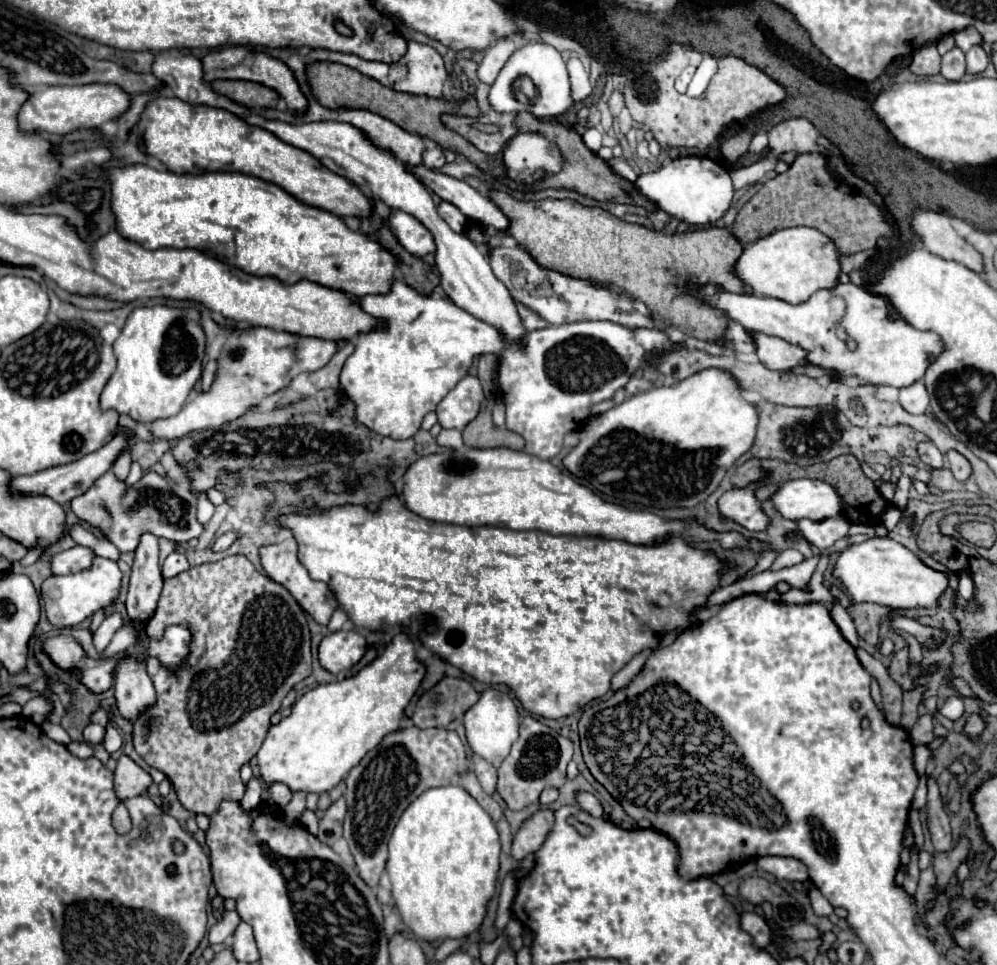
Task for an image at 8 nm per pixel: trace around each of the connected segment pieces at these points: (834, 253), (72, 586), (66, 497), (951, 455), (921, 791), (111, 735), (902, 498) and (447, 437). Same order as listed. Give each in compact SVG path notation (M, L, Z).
M788 227L748 243L734 263L734 273L754 295L774 297L796 305L808 301L818 289L832 289L838 285L838 257L838 249L824 233L812 227Z
M94 557L92 567L78 571L76 575L62 575L62 577L52 575L52 577L48 577L42 583L42 591L40 591L44 611L46 611L46 619L54 627L60 627L60 629L76 627L76 625L84 623L98 609L112 605L114 597L118 595L120 581L122 581L122 573L120 573L116 561L110 561L104 557Z
M116 433L112 437L112 441L108 441L100 451L94 451L94 453L88 453L86 457L78 459L78 461L72 461L72 463L66 463L66 465L58 465L58 467L50 467L50 469L44 469L36 475L26 475L26 477L14 477L12 483L10 483L10 489L14 493L28 493L28 495L46 495L46 497L52 497L56 503L64 505L64 503L70 503L74 497L78 495L84 495L84 491L88 491L88 487L92 487L92 483L104 475L112 465L114 461L124 453L128 451L130 447L130 437L126 433Z
M948 451L948 453L946 453L946 459L948 459L950 471L954 473L954 477L956 477L958 481L966 481L966 479L970 477L972 467L970 467L970 463L968 463L968 459L966 459L964 455L960 455L958 451Z
M920 777L918 789L916 789L914 799L912 799L912 807L920 809L920 807L924 807L924 803L926 803L926 777Z
M109 717L107 726L106 726L106 733L104 736L104 741L102 745L106 749L109 754L112 754L118 751L123 745L123 739L119 734L118 730L112 726L112 718Z
M902 475L900 477L900 481L898 481L898 489L896 489L896 495L894 495L894 503L896 505L906 505L906 501L908 501L908 485L910 485L910 481L908 481L908 477L906 475Z
M442 429L440 435L436 437L436 443L440 447L448 447L448 449L460 449L462 443L462 433L456 429Z

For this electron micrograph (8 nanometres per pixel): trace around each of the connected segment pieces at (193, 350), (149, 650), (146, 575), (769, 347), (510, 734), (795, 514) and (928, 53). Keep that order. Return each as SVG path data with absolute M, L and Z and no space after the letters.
M138 307L134 309L118 339L114 341L114 355L118 367L106 383L100 407L126 413L140 423L176 415L202 373L202 359L206 351L206 335L200 327L200 311L194 307Z
M170 625L164 629L160 639L150 639L146 647L146 657L156 657L160 667L170 671L180 671L190 655L192 629L184 625Z
M144 533L134 551L130 589L126 599L128 619L140 623L156 611L156 601L162 591L162 573L158 567L158 539Z
M750 333L754 343L756 343L756 355L760 359L762 365L766 365L768 369L780 369L780 371L788 371L794 365L802 365L806 363L806 351L790 345L784 339L776 339L764 333Z
M486 689L480 695L478 703L474 707L470 707L462 719L462 723L466 727L466 739L468 739L472 753L480 755L482 759L486 759L494 767L498 767L506 759L512 743L518 739L518 719L520 717L517 707L508 693L502 693L496 689Z
M790 479L770 497L772 507L792 521L830 519L842 515L842 501L834 487L818 479Z
M926 43L924 47L914 51L910 69L916 75L936 75L936 73L940 73L940 53L936 49L936 43Z

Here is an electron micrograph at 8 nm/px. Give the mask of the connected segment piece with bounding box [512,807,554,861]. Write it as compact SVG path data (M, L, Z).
M548 807L538 809L532 817L528 817L518 833L512 839L512 857L522 861L528 853L534 853L542 847L548 831L554 825L554 813Z

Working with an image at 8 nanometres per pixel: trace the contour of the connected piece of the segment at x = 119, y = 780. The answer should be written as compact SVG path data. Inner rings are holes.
M128 755L118 759L118 767L114 769L114 789L120 799L130 799L142 795L152 785L152 777L136 765Z

